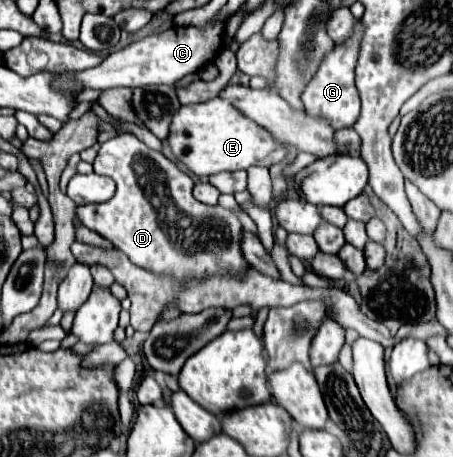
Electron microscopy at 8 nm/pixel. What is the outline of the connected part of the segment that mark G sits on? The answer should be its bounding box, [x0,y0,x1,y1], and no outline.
[301,23,363,129]

